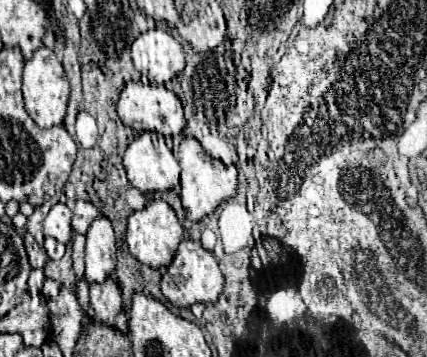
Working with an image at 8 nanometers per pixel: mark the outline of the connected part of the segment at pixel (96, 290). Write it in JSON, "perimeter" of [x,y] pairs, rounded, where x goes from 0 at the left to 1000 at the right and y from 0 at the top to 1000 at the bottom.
{"perimeter":[[[248,779],[239,796],[211,796],[211,857],[220,868],[220,891],[253,913],[267,913],[267,885],[286,868],[276,796],[262,779]]]}

